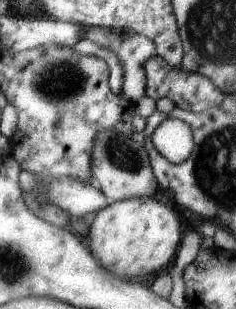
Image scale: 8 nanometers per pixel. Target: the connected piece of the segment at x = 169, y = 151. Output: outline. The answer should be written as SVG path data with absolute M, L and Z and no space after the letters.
M166 118L152 134L159 154L171 164L182 164L194 148L193 132L183 120Z

